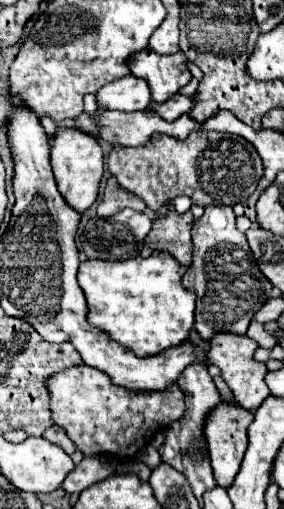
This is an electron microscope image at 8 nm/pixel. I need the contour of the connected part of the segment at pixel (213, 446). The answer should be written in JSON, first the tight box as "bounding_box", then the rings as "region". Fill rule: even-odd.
{"bounding_box":[205,403,253,489],"region":[[[221,403],[213,413],[209,413],[209,421],[205,425],[205,439],[209,445],[209,455],[211,455],[211,465],[215,471],[215,481],[219,487],[229,489],[245,455],[247,449],[247,427],[253,421],[253,413],[247,409],[241,409],[239,405],[229,405]]]}

